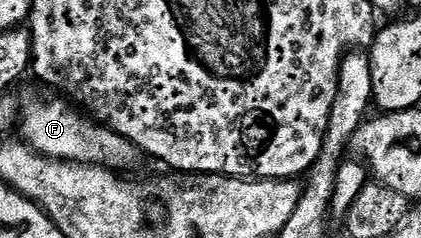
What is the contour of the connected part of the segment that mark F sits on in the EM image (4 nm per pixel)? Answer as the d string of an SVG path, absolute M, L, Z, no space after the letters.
M69 102L66 103L34 103L27 111L25 108L20 119L20 132L22 131L23 135L21 138L33 151L46 156L47 159L97 165L107 169L130 167L140 158L138 148L129 143L123 135L117 135L105 125L99 125L93 118L87 117Z

